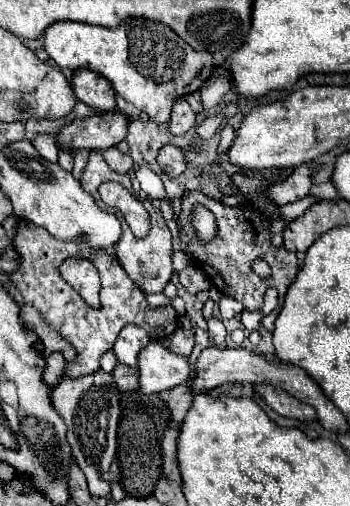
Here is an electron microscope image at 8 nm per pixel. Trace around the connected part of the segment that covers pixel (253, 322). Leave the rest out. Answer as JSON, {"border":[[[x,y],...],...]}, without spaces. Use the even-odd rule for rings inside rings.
{"border":[[[243,310],[243,312],[241,312],[241,324],[243,324],[249,332],[251,332],[251,330],[259,330],[261,318],[263,318],[261,312],[249,312],[249,310]]]}

